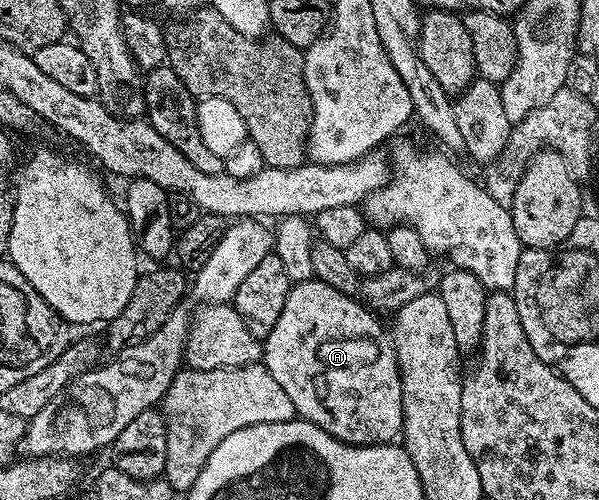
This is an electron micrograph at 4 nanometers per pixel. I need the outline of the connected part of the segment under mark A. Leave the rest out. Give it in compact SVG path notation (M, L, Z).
M305 280L293 285L284 302L284 310L280 310L280 322L268 334L264 341L264 363L267 370L284 386L288 398L292 398L292 406L295 413L303 420L310 420L316 426L320 426L328 434L332 434L345 444L388 444L399 439L402 430L402 375L398 373L398 359L394 353L391 337L382 329L379 317L365 303L359 302L353 296L345 296L340 290L332 290L332 286L325 284L323 280Z

